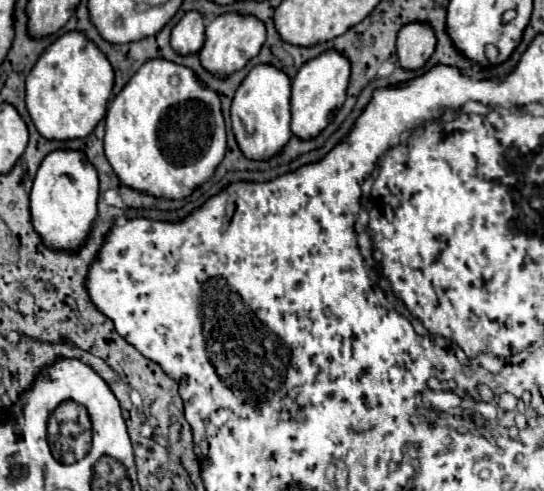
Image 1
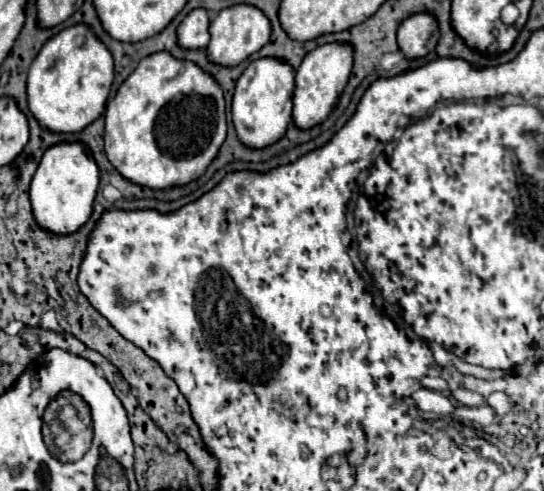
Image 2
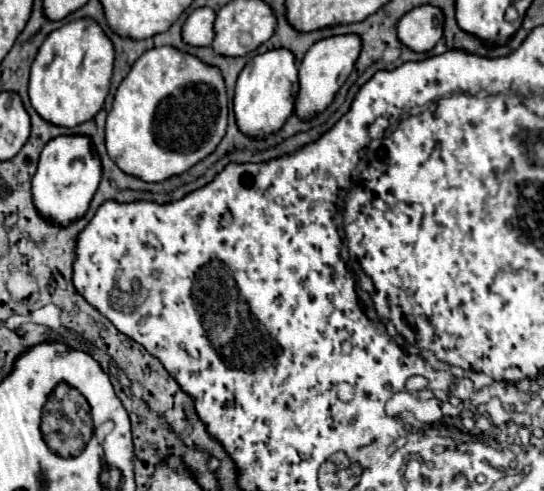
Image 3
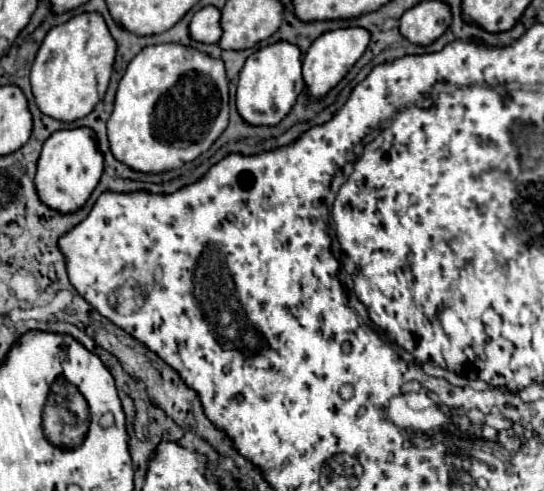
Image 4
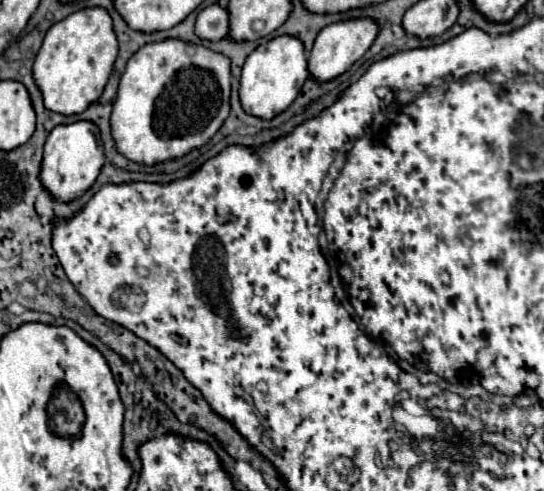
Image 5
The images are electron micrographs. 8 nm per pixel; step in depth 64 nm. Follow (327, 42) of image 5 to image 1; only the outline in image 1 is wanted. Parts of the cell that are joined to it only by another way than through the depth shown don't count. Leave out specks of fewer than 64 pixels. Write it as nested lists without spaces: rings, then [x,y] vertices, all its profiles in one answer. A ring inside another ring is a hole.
[[[330,50],[328,54],[322,54],[320,58],[314,58],[312,62],[306,62],[296,78],[292,80],[292,96],[290,96],[290,108],[292,108],[292,134],[310,140],[316,138],[334,118],[334,114],[342,108],[346,100],[346,88],[350,78],[350,66],[348,58],[342,54],[336,54]]]

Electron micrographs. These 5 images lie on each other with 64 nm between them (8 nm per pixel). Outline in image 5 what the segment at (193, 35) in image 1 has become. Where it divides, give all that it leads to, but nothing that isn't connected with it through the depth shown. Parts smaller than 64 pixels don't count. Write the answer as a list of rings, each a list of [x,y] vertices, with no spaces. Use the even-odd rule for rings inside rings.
[[[206,6],[204,10],[200,10],[196,24],[194,24],[196,36],[202,40],[210,40],[210,42],[218,42],[226,38],[228,30],[230,30],[228,12],[220,6]]]

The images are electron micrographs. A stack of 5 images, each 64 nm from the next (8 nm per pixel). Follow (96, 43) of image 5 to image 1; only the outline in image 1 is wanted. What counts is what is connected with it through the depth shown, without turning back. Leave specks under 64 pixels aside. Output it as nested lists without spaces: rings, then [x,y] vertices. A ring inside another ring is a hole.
[[[66,32],[60,36],[54,44],[50,44],[44,54],[38,58],[36,66],[26,78],[26,108],[30,112],[30,118],[36,126],[36,130],[48,138],[48,140],[76,140],[76,138],[86,138],[92,134],[96,124],[106,116],[108,100],[112,94],[114,86],[114,70],[92,42],[84,38],[80,32]]]

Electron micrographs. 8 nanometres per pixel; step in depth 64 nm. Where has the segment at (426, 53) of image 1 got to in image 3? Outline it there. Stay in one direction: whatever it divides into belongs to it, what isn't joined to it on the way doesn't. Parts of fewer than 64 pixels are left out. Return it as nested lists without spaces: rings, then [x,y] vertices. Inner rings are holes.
[[[418,6],[398,22],[398,38],[414,52],[428,52],[442,38],[444,16],[434,6]]]

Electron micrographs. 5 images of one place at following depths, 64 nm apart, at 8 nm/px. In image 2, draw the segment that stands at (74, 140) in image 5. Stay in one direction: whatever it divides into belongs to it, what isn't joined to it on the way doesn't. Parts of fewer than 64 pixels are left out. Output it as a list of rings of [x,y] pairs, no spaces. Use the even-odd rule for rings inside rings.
[[[74,142],[74,144],[58,144],[48,148],[42,156],[42,162],[30,186],[30,202],[36,224],[42,230],[58,236],[74,234],[80,226],[88,222],[92,214],[98,182],[100,182],[98,166],[82,144]]]

